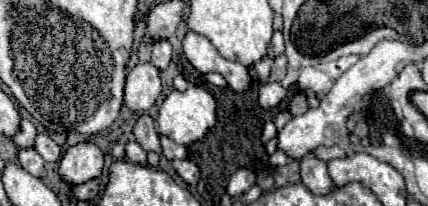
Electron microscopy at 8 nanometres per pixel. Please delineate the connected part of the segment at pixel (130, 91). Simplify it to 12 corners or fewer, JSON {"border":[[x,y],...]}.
{"border":[[152,63],[130,69],[124,103],[148,111],[162,93],[160,71]]}

